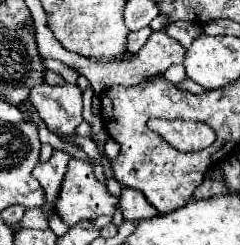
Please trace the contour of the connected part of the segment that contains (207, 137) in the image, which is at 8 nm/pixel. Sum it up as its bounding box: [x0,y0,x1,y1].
[148,118,216,152]

